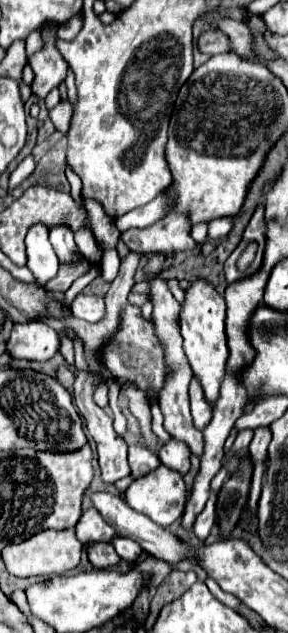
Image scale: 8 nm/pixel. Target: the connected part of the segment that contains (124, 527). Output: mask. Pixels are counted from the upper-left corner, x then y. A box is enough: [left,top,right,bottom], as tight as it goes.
[91,493,187,563]

